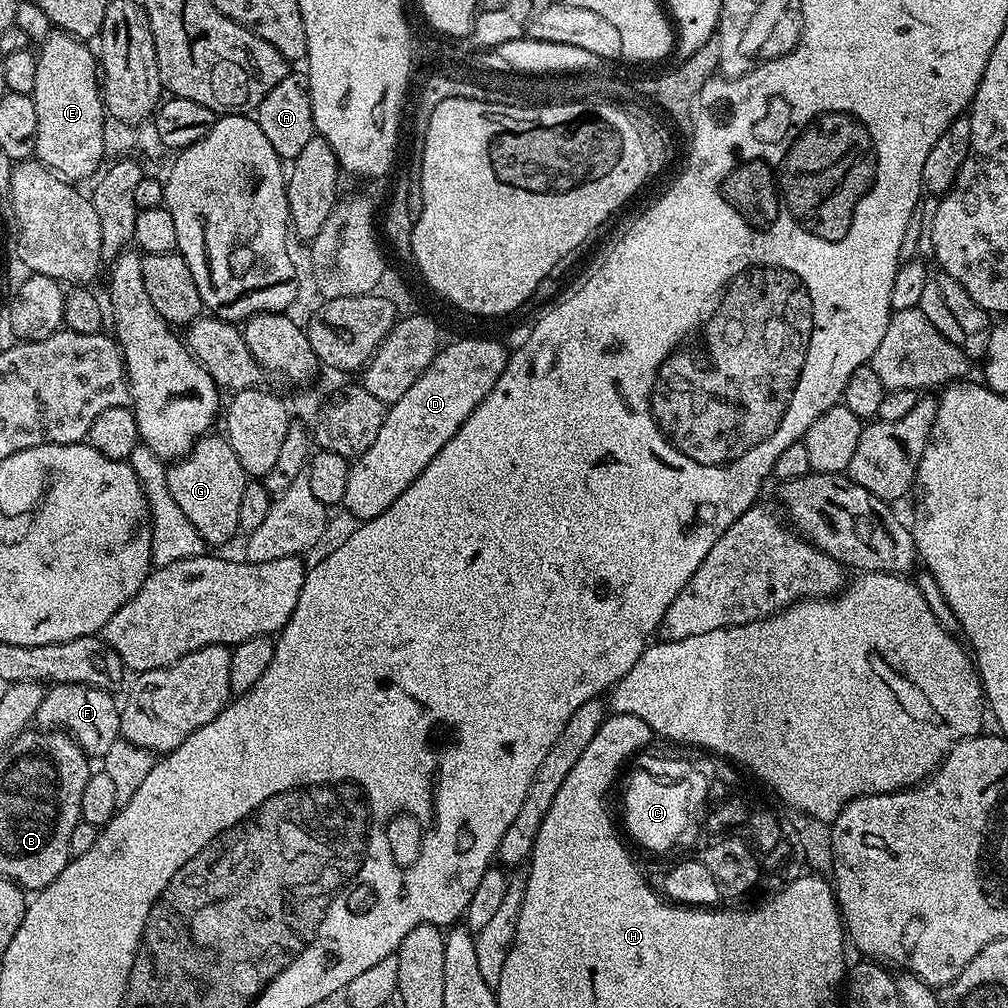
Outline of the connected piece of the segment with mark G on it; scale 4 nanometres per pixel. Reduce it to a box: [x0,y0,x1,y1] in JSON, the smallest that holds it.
[164,434,249,545]

